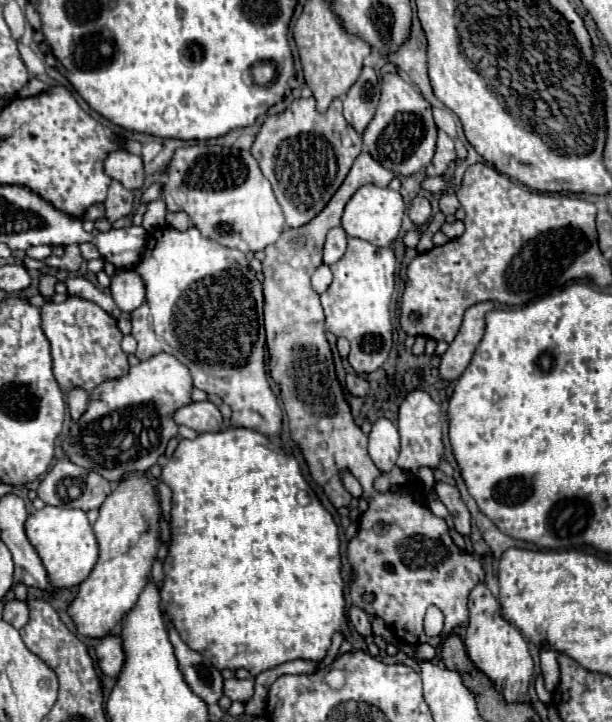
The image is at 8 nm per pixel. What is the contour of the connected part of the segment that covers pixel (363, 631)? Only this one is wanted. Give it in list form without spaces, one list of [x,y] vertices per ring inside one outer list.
[[[350,607],[348,611],[348,617],[350,617],[350,623],[354,625],[354,629],[362,635],[362,637],[370,637],[372,635],[372,621],[374,621],[374,615],[360,609],[360,607]]]

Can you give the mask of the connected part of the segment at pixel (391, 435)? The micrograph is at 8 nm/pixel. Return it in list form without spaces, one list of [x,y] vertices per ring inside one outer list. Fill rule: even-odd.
[[[378,419],[372,425],[368,453],[382,473],[388,473],[396,465],[396,459],[400,455],[400,435],[388,419]]]

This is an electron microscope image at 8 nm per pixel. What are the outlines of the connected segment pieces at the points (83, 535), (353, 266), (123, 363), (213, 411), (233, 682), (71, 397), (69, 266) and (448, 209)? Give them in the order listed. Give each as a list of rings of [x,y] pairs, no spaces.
[[[46,505],[40,511],[34,511],[26,521],[26,535],[30,543],[36,547],[48,577],[56,589],[66,589],[82,583],[98,561],[98,541],[88,523],[88,517],[82,509],[66,509],[66,507],[50,507]]]
[[[348,239],[348,249],[340,261],[330,265],[334,281],[328,291],[320,295],[324,313],[326,313],[326,331],[346,337],[350,341],[348,363],[358,375],[368,375],[380,369],[392,349],[392,321],[390,321],[390,301],[394,293],[394,273],[396,273],[396,257],[390,247],[376,247],[364,239]]]
[[[68,297],[64,303],[44,303],[42,305],[42,331],[50,341],[54,377],[60,391],[70,389],[94,389],[104,381],[124,377],[130,369],[128,355],[122,351],[122,333],[104,309],[82,297]]]
[[[202,401],[202,403],[192,403],[188,407],[180,407],[180,411],[176,411],[174,415],[178,425],[186,425],[198,433],[210,433],[210,431],[220,431],[222,429],[222,413],[220,409],[210,403],[210,401]]]
[[[226,679],[224,681],[224,695],[230,697],[232,701],[248,703],[254,695],[254,681],[252,679]]]
[[[70,391],[66,397],[68,397],[68,409],[70,409],[72,423],[76,423],[88,409],[88,393],[86,391]]]
[[[68,245],[64,249],[64,255],[62,257],[52,255],[52,257],[46,257],[44,259],[44,265],[54,267],[54,269],[60,269],[60,271],[66,271],[66,273],[78,271],[80,263],[82,263],[82,255],[80,255],[80,247],[78,245]]]
[[[445,193],[439,201],[439,209],[445,215],[452,215],[460,207],[460,202],[455,193]]]

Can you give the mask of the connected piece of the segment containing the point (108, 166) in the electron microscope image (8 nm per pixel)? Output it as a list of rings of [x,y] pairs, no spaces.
[[[114,151],[104,161],[104,171],[112,179],[120,181],[126,189],[136,191],[144,187],[144,161],[138,155],[132,155],[128,151]]]

